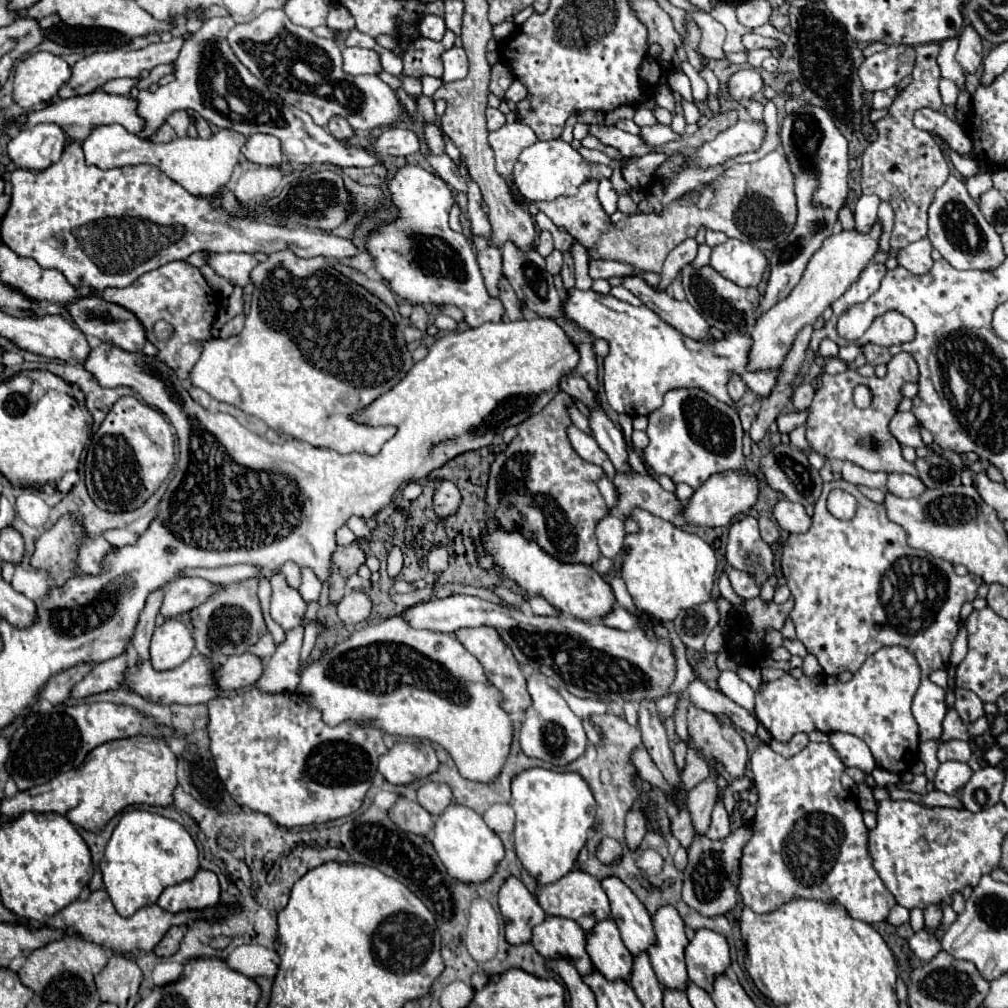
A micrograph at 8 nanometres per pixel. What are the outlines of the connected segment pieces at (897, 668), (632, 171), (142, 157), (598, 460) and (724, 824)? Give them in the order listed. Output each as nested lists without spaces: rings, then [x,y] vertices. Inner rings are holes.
[[[883,647],[877,653],[873,653],[871,657],[867,657],[867,661],[861,665],[861,669],[855,671],[851,681],[847,681],[847,683],[839,681],[837,677],[825,675],[825,673],[821,673],[817,677],[803,675],[799,679],[795,679],[793,675],[787,673],[781,679],[761,683],[759,689],[755,691],[755,717],[771,733],[773,739],[783,741],[783,743],[801,731],[803,733],[811,733],[811,731],[853,733],[855,737],[859,737],[867,743],[867,747],[871,749],[871,753],[881,769],[893,771],[893,773],[907,773],[919,759],[919,755],[917,755],[919,727],[911,713],[911,699],[919,687],[919,677],[921,677],[921,671],[919,671],[913,655],[909,655],[909,651],[905,651],[903,647]]]
[[[649,153],[641,157],[627,157],[623,159],[623,179],[631,187],[645,187],[649,181],[653,181],[653,175],[659,165],[663,165],[669,159],[667,153]]]
[[[107,125],[107,127],[93,129],[89,139],[83,141],[83,151],[85,151],[85,161],[89,165],[97,165],[99,169],[149,163],[149,165],[159,167],[169,179],[173,179],[175,183],[185,187],[191,195],[211,197],[213,191],[217,191],[219,187],[223,187],[229,181],[233,167],[239,161],[241,147],[245,145],[245,141],[247,141],[247,137],[243,133],[237,133],[231,129],[221,129],[207,139],[177,137],[169,143],[151,143],[147,139],[127,133],[121,125]]]
[[[571,425],[571,427],[567,429],[567,433],[569,433],[569,441],[571,441],[573,449],[575,449],[585,461],[599,465],[599,467],[605,471],[605,477],[607,477],[607,479],[615,479],[617,471],[615,471],[609,455],[597,445],[597,441],[595,441],[591,435],[579,431],[575,425]]]
[[[719,799],[715,809],[713,809],[713,821],[711,821],[711,827],[707,831],[707,837],[709,839],[725,839],[729,833],[731,833],[729,815],[727,815],[727,811],[723,807],[723,801]]]

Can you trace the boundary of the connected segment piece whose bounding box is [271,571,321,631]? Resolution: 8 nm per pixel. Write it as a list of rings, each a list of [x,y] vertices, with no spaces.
[[[273,573],[271,577],[271,587],[273,587],[273,597],[271,597],[271,617],[285,629],[291,631],[299,625],[321,625],[319,619],[305,619],[305,611],[307,611],[307,603],[303,601],[303,597],[299,595],[299,591],[295,587],[291,587],[285,579],[285,575]]]

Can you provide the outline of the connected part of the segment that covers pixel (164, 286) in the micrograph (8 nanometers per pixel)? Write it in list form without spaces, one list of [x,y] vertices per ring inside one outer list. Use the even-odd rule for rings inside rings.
[[[171,261],[155,271],[141,275],[129,287],[107,287],[103,291],[93,291],[93,295],[131,311],[145,327],[147,339],[159,349],[157,359],[171,367],[181,381],[189,379],[189,373],[203,351],[203,345],[199,343],[211,339],[211,323],[219,311],[219,295],[207,285],[199,269],[187,265],[185,261]],[[159,319],[165,319],[173,325],[173,337],[167,343],[157,341],[153,335],[153,323]]]

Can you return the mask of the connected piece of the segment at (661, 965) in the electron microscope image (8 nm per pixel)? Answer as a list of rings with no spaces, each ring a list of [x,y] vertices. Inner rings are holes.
[[[665,905],[653,915],[653,925],[657,933],[657,945],[649,947],[647,953],[657,979],[665,989],[685,991],[689,985],[685,969],[685,947],[689,945],[685,923],[675,907]]]

